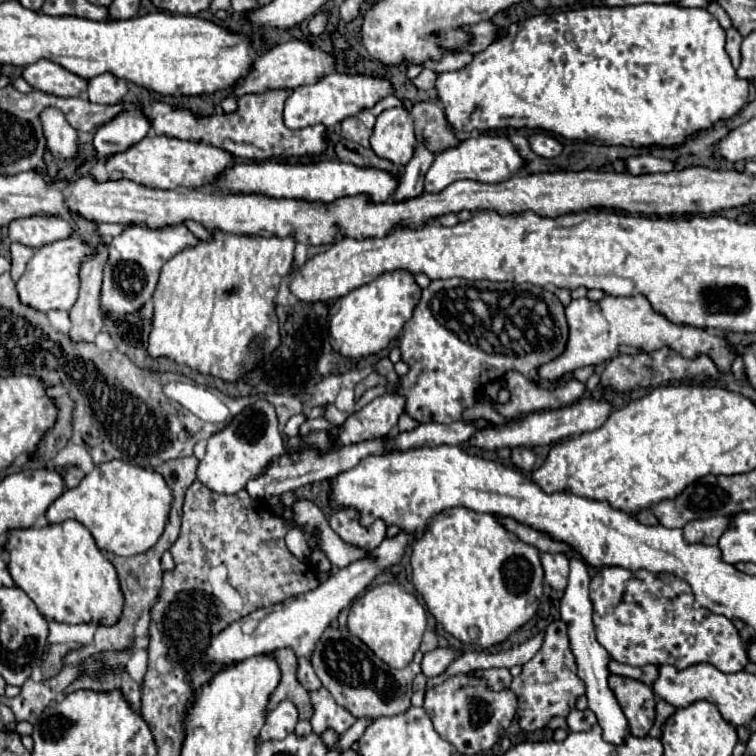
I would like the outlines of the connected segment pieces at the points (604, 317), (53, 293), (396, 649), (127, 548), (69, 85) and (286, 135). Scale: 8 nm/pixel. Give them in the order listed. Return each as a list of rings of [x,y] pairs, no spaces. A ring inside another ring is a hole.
[[[605,295],[597,303],[589,301],[587,297],[575,299],[565,309],[565,315],[569,317],[569,339],[565,351],[553,361],[537,367],[539,377],[545,381],[555,383],[563,375],[575,369],[603,363],[621,353],[639,353],[639,351],[651,353],[651,349],[659,349],[659,345],[671,345],[671,349],[679,349],[679,353],[687,353],[687,357],[695,357],[695,353],[707,353],[717,363],[717,367],[723,369],[723,373],[731,369],[731,351],[725,339],[699,327],[669,323],[663,315],[651,309],[649,301],[643,295],[635,295],[635,297]]]
[[[67,237],[67,239],[55,241],[55,243],[49,243],[41,249],[37,249],[35,255],[31,257],[31,261],[27,263],[23,277],[15,285],[19,301],[41,313],[47,313],[53,309],[69,311],[73,307],[73,303],[77,299],[77,291],[79,291],[79,275],[77,275],[79,265],[81,265],[81,261],[89,259],[93,253],[95,251],[91,245],[85,245],[83,241],[79,241],[75,237]]]
[[[383,583],[367,589],[363,597],[357,597],[353,601],[347,625],[351,633],[355,633],[377,657],[381,657],[395,669],[403,669],[413,661],[413,655],[419,649],[421,637],[427,627],[427,613],[417,597],[407,593],[401,585]]]
[[[113,459],[97,465],[85,479],[51,503],[45,517],[49,523],[75,519],[93,535],[101,551],[115,555],[137,555],[151,549],[163,535],[173,505],[173,491],[155,471],[139,467],[125,459]]]
[[[41,59],[31,63],[23,69],[21,77],[33,87],[43,93],[51,93],[57,97],[77,97],[87,89],[87,81],[79,75],[63,69],[61,65]]]
[[[271,91],[263,95],[247,95],[237,99],[237,111],[229,115],[209,115],[199,117],[187,109],[171,109],[165,103],[153,103],[145,107],[147,117],[151,119],[157,135],[169,135],[187,141],[207,141],[227,153],[251,159],[251,161],[267,161],[267,159],[283,159],[283,157],[301,157],[307,153],[321,153],[327,147],[327,127],[311,125],[305,129],[289,129],[283,123],[283,101],[289,91]]]

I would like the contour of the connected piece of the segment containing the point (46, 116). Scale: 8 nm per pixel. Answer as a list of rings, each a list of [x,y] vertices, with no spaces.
[[[47,107],[41,111],[41,125],[43,125],[43,135],[47,149],[57,157],[57,159],[73,159],[79,153],[77,147],[77,131],[67,123],[65,115],[55,109]]]

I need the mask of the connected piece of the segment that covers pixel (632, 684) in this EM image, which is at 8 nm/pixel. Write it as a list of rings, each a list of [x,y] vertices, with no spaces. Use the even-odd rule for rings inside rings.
[[[609,677],[609,689],[615,693],[619,705],[629,723],[629,731],[635,737],[645,737],[655,721],[655,693],[649,685],[627,679],[627,677]]]

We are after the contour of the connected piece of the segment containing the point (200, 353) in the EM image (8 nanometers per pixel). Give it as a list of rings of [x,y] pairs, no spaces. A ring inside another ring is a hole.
[[[211,229],[209,241],[199,239],[193,247],[179,251],[163,265],[157,289],[153,293],[155,317],[147,347],[149,355],[169,357],[197,369],[203,375],[221,377],[225,381],[237,381],[247,371],[255,369],[275,351],[281,341],[273,297],[279,291],[281,279],[293,267],[293,251],[293,235],[265,239],[259,235],[233,235],[219,229]],[[229,289],[235,289],[235,293],[229,295]]]

